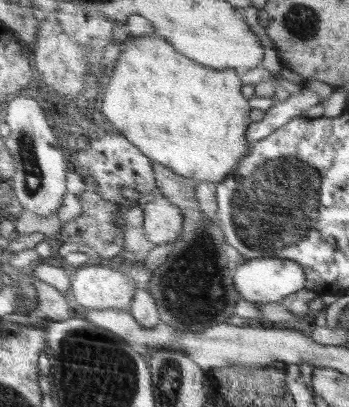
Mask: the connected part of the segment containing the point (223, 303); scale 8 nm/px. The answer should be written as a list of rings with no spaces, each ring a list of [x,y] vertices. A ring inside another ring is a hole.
[[[153,162],[153,174],[158,192],[182,212],[184,223],[182,234],[175,243],[174,250],[162,265],[152,270],[151,279],[145,287],[156,300],[160,322],[174,326],[180,332],[200,332],[212,324],[228,322],[228,317],[235,314],[234,307],[238,297],[234,292],[233,272],[228,269],[226,243],[219,223],[210,221],[200,213],[196,201],[197,182],[174,173],[161,163]]]

